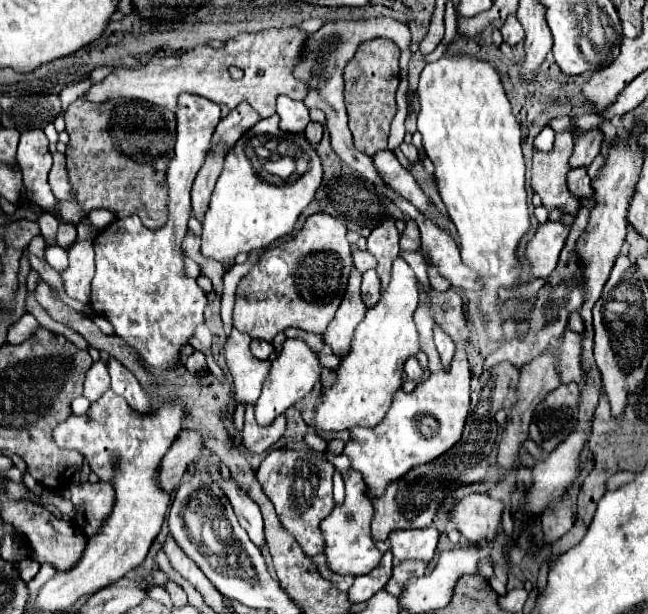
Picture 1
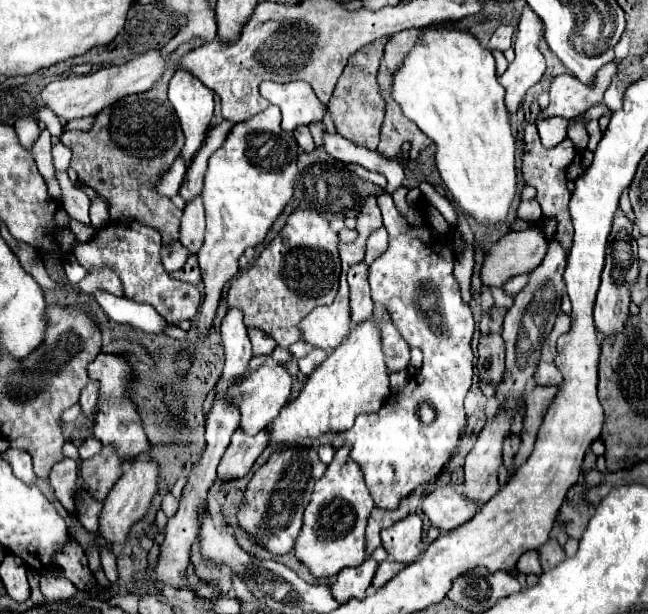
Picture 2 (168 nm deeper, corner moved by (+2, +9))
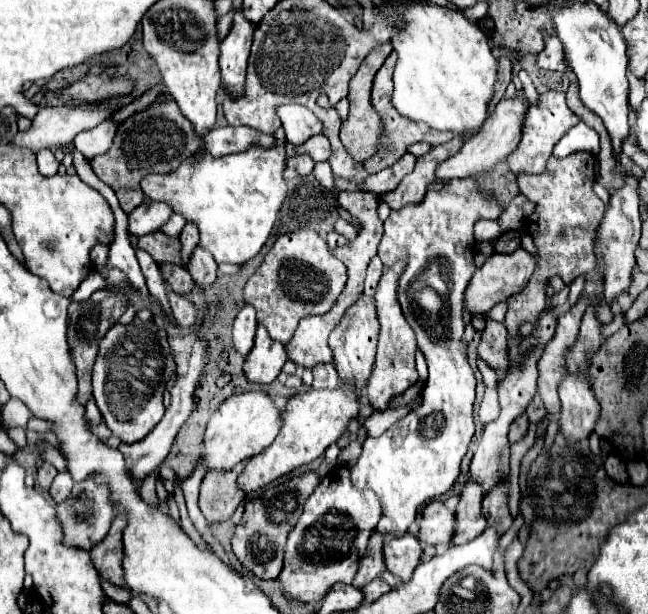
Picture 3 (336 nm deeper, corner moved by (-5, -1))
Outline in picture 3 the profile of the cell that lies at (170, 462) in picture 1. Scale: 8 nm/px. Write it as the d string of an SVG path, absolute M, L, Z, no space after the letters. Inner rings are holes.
M115 516L111 530L107 532L107 536L89 550L91 554L91 562L97 568L99 576L115 586L123 586L123 568L121 568L121 560L123 560L123 542L121 542L121 534L125 528L125 518Z

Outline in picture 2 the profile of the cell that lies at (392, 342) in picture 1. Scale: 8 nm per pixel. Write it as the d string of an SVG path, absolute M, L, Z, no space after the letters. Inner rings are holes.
M376 318L356 324L348 338L322 362L298 398L286 404L280 416L268 426L272 444L292 444L298 438L318 438L322 432L344 432L350 430L358 414L378 412L390 398L390 372L384 360L384 348L380 344L380 326Z

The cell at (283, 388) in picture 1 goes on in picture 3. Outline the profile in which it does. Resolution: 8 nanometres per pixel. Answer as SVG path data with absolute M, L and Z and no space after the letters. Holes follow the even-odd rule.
M245 392L227 398L207 422L203 434L201 462L207 472L231 470L235 464L261 454L277 436L281 426L281 410L275 400L263 392Z

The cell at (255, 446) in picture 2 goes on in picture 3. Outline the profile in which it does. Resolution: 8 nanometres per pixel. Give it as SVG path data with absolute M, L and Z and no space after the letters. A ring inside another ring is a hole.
M247 460L223 474L205 474L199 492L199 508L209 524L221 524L233 516L245 494L237 488L237 476Z

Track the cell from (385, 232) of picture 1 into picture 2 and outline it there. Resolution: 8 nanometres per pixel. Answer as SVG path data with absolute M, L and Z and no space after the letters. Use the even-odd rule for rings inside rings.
M390 194L378 196L378 206L382 210L382 218L390 234L390 242L388 242L388 250L370 264L372 300L378 302L390 314L392 322L396 324L404 340L408 344L418 346L424 352L424 364L420 372L410 378L408 386L402 392L388 398L376 414L356 416L356 422L350 430L342 434L334 434L334 436L338 440L350 440L352 444L350 458L360 464L374 504L390 510L398 506L402 496L408 496L418 486L434 480L442 472L442 468L450 462L454 450L458 448L458 436L466 422L464 398L472 384L472 358L474 356L472 356L470 342L474 334L474 318L472 318L468 304L464 304L464 300L460 298L460 286L452 276L454 252L450 250L448 238L434 232L428 224L424 224L422 228L408 226L406 220L396 210ZM426 294L436 296L432 310L420 306L420 298Z

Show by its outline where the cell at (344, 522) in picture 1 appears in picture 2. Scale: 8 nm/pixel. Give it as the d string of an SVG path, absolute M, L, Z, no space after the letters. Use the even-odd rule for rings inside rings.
M346 446L338 448L326 474L316 482L312 500L304 510L304 526L294 546L296 558L302 560L316 578L328 578L342 568L362 564L368 558L364 532L372 508L374 502L364 484L360 466L350 460Z

